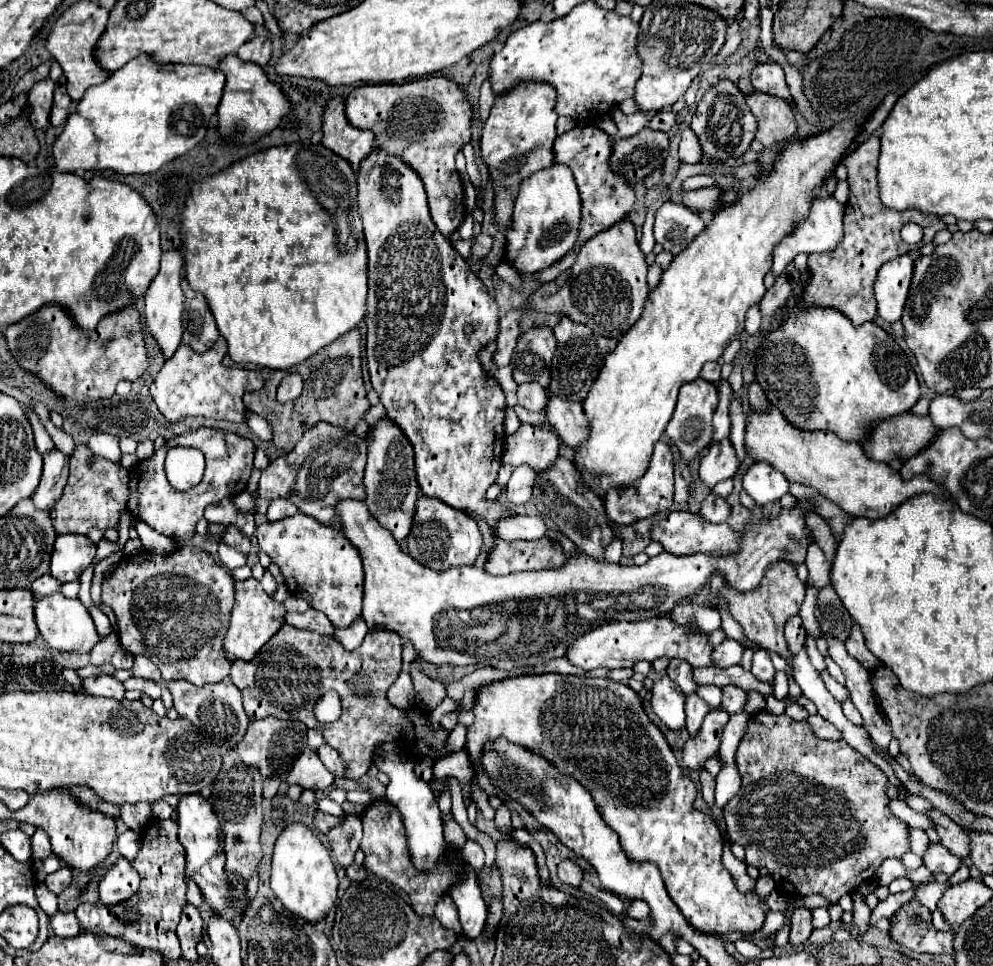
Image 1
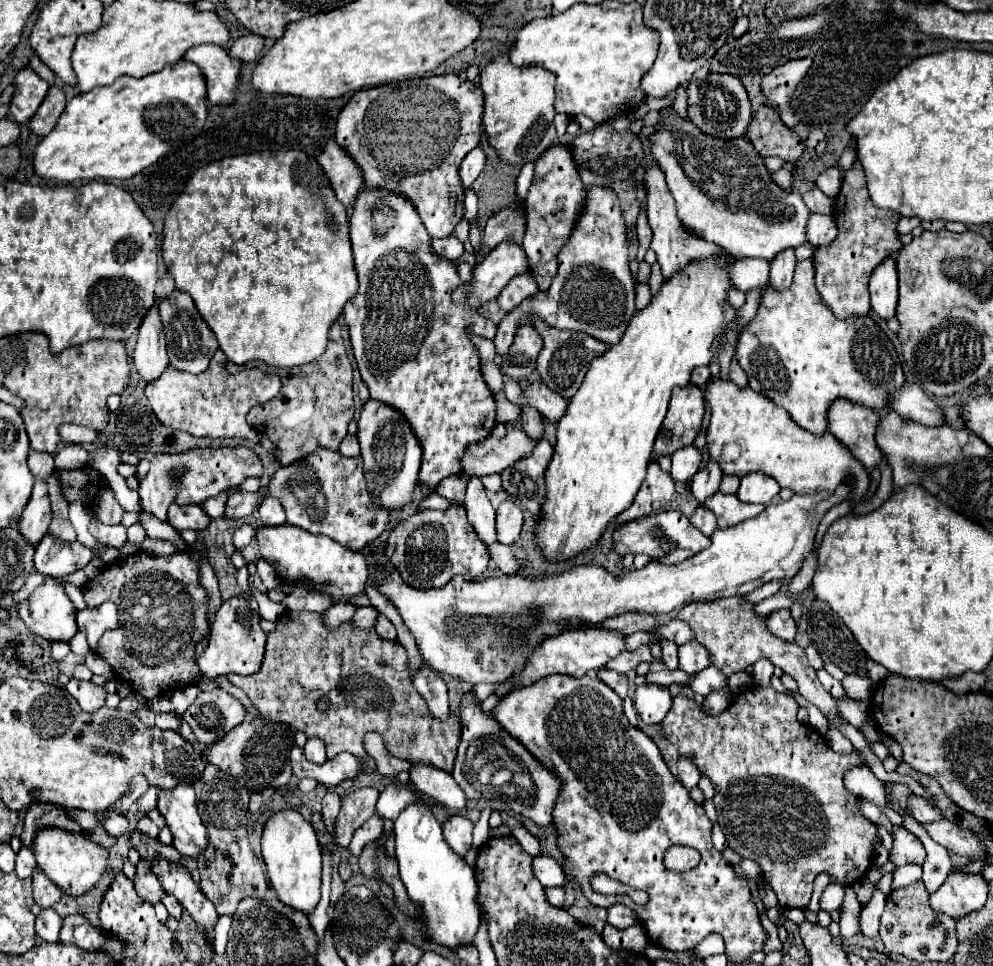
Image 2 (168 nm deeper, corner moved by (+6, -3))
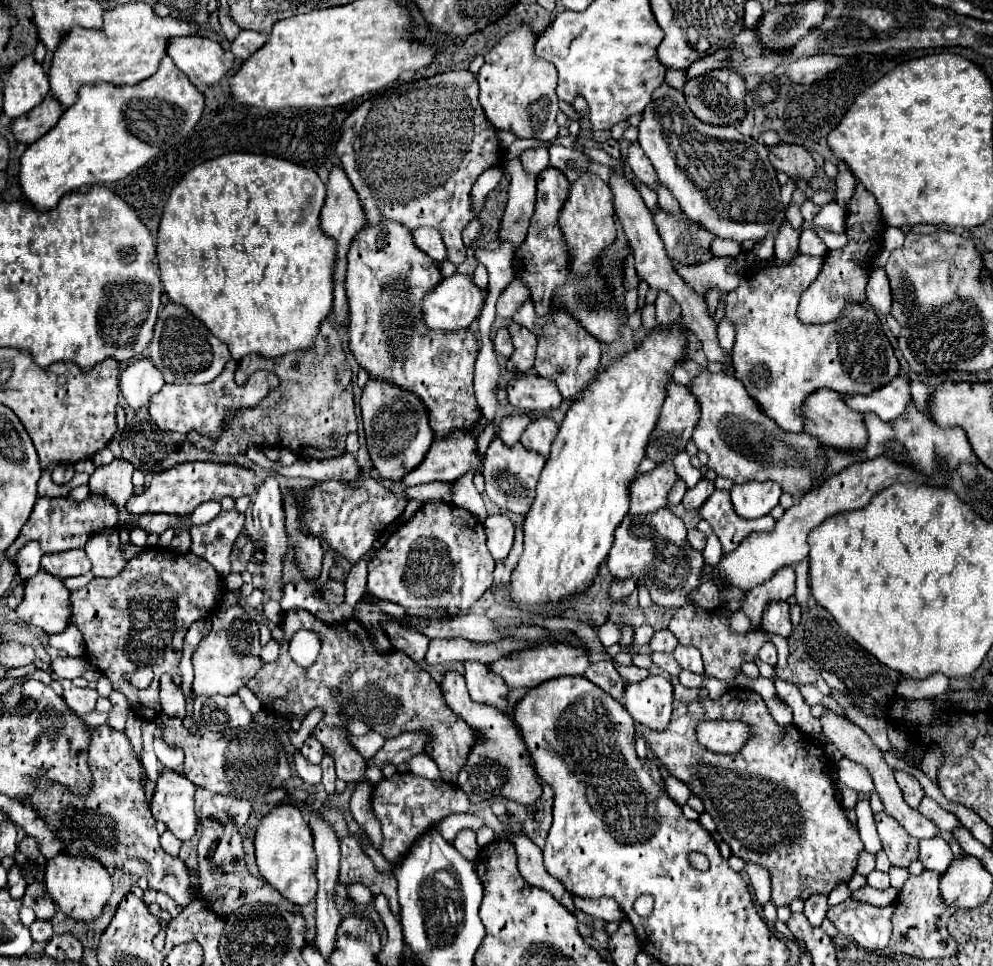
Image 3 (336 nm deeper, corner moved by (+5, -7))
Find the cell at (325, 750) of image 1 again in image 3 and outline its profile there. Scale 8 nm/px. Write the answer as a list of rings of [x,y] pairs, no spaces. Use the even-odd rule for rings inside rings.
[[[309,736],[309,738],[303,742],[303,746],[301,746],[301,754],[303,754],[309,762],[313,762],[313,764],[321,764],[321,758],[323,758],[325,750],[323,750],[321,742],[319,742],[315,736]]]

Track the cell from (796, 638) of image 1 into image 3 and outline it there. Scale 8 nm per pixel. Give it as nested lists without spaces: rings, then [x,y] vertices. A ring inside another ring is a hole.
[[[785,600],[771,602],[771,606],[767,606],[763,612],[761,628],[771,634],[779,634],[783,638],[789,638],[793,632],[793,626],[789,620],[789,602],[785,602]]]

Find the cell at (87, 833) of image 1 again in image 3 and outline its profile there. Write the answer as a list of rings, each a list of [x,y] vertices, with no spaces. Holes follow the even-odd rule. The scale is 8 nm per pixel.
[[[57,854],[47,862],[45,886],[59,910],[75,922],[95,922],[103,914],[113,890],[111,874],[99,862],[93,862],[91,858],[65,858],[65,854]]]

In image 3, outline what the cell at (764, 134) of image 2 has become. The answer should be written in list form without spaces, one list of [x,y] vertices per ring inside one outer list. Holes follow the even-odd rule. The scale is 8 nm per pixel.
[[[777,144],[769,150],[769,158],[777,172],[785,172],[789,178],[799,178],[805,182],[811,182],[815,178],[817,166],[805,148],[795,144]]]

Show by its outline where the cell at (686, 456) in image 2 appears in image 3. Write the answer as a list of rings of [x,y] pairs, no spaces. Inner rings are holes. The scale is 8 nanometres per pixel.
[[[679,480],[679,482],[677,482],[677,484],[671,488],[671,492],[669,492],[667,508],[673,508],[675,504],[679,504],[679,502],[681,502],[681,498],[683,498],[683,494],[685,494],[685,490],[687,490],[685,482],[683,482],[683,480]]]

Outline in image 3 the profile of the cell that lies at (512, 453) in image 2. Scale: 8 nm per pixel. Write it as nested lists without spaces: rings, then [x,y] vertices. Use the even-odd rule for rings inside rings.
[[[453,430],[445,438],[435,438],[423,462],[407,472],[401,482],[405,486],[417,486],[427,482],[453,482],[461,474],[469,472],[475,464],[481,464],[475,454],[475,438],[465,430]]]

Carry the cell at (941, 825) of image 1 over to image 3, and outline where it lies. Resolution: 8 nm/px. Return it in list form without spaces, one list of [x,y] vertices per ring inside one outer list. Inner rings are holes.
[[[895,770],[893,774],[895,774],[897,784],[899,784],[901,790],[903,790],[903,798],[905,798],[905,802],[907,802],[911,808],[917,808],[919,802],[921,802],[921,798],[925,796],[925,792],[923,792],[919,780],[917,780],[915,776],[907,774],[907,772],[901,772],[901,770]]]

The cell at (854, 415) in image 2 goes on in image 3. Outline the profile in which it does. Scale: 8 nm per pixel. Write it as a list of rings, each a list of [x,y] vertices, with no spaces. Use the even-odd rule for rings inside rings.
[[[829,388],[815,390],[813,394],[809,394],[805,398],[801,410],[803,410],[803,420],[805,420],[803,430],[807,434],[811,434],[813,438],[817,438],[821,444],[835,446],[835,448],[841,448],[841,450],[861,450],[861,448],[865,448],[867,430],[863,426],[863,414],[847,408],[843,398],[837,392],[833,392]]]

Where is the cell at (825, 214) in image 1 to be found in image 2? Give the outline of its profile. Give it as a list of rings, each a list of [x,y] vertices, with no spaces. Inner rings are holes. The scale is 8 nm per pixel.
[[[670,108],[670,110],[660,110],[660,122],[664,124],[664,130],[660,130],[660,132],[656,134],[656,142],[652,144],[652,154],[654,154],[656,162],[660,164],[660,168],[666,168],[666,174],[670,174],[668,168],[682,168],[682,174],[688,174],[684,168],[696,168],[696,182],[690,182],[690,180],[686,182],[686,176],[682,176],[680,182],[676,182],[678,178],[672,178],[672,180],[674,180],[674,182],[672,182],[672,192],[674,192],[674,198],[678,200],[678,202],[676,202],[678,218],[682,220],[682,224],[684,224],[692,234],[696,234],[698,238],[704,238],[704,240],[708,240],[708,242],[714,242],[714,244],[726,248],[726,250],[728,250],[730,254],[734,254],[734,256],[756,256],[756,258],[764,258],[764,260],[768,260],[768,262],[772,262],[780,252],[784,252],[784,250],[788,250],[788,248],[798,248],[798,246],[802,246],[802,244],[808,244],[806,230],[808,230],[808,218],[810,218],[812,212],[808,210],[808,206],[804,204],[804,200],[802,200],[800,194],[796,194],[796,192],[786,194],[786,192],[782,192],[782,190],[772,182],[770,172],[766,170],[762,158],[756,154],[756,150],[752,148],[752,144],[750,144],[746,138],[738,138],[738,140],[734,140],[734,142],[722,142],[722,140],[718,140],[718,138],[708,138],[706,134],[702,134],[700,130],[696,130],[696,126],[690,126],[688,120],[686,120],[686,122],[678,120],[672,108]]]

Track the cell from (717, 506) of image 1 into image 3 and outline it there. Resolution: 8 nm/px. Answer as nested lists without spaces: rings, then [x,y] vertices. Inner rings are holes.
[[[695,528],[695,530],[689,530],[687,540],[689,540],[689,544],[691,544],[691,548],[693,548],[693,550],[703,550],[703,548],[705,548],[705,542],[707,542],[705,534],[703,534],[703,532],[699,532],[697,528]]]

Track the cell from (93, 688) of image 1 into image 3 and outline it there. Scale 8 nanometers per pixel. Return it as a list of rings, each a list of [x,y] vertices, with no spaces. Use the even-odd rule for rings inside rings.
[[[61,680],[61,686],[63,686],[63,698],[67,706],[77,714],[89,714],[95,708],[95,700],[99,696],[97,690],[77,688],[71,684],[71,680]]]

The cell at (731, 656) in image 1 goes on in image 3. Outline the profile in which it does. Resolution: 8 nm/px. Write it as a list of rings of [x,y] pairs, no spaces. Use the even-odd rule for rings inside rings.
[[[677,646],[675,652],[673,652],[675,660],[681,664],[683,670],[689,670],[689,672],[695,672],[695,674],[703,674],[703,662],[701,662],[701,652],[695,650],[693,646]]]

